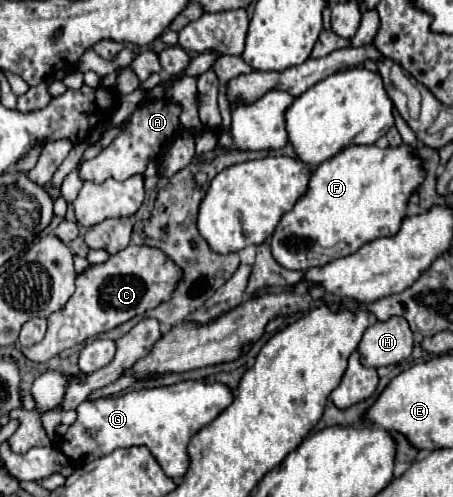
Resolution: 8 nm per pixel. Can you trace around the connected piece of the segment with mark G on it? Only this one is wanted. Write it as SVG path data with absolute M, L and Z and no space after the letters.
M184 380L172 386L130 390L122 396L100 398L96 402L86 400L76 408L78 418L58 440L58 446L76 466L80 466L102 458L116 448L146 444L162 470L170 478L180 480L190 466L186 450L190 438L226 410L232 400L234 394L226 384L208 384L204 380Z

